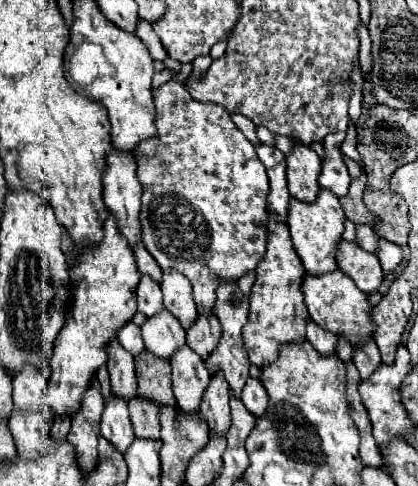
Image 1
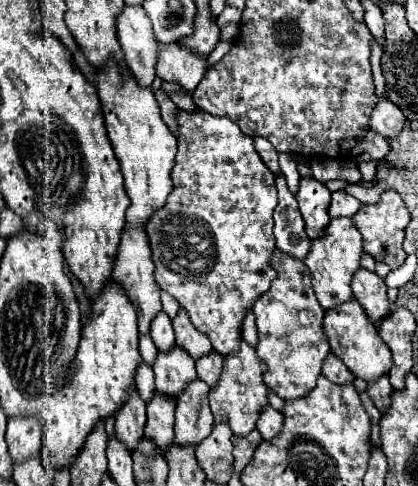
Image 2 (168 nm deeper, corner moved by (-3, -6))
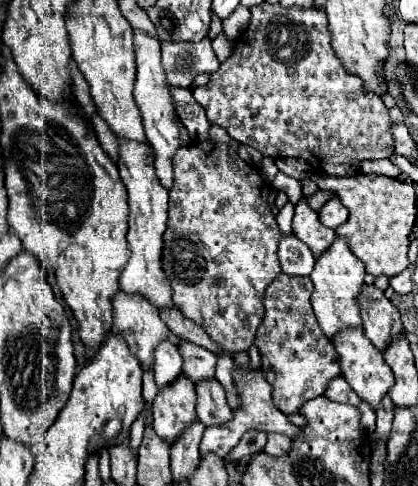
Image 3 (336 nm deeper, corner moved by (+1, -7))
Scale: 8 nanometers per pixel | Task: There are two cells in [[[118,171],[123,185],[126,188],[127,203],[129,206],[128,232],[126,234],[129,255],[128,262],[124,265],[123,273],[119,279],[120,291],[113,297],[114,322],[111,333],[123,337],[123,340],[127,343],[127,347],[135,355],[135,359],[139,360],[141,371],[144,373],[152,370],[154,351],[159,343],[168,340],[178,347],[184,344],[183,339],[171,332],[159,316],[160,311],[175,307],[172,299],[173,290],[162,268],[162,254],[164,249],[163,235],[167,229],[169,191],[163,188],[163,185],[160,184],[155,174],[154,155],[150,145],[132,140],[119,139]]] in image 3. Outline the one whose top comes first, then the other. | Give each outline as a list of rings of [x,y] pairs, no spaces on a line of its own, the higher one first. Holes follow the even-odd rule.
[[[119,139],[118,171],[126,188],[129,206],[128,232],[126,234],[129,255],[128,262],[124,265],[123,273],[119,279],[120,290],[128,295],[141,296],[152,304],[158,312],[164,311],[164,309],[173,309],[175,307],[172,299],[173,290],[162,268],[163,235],[167,229],[169,191],[163,188],[155,174],[152,147],[132,140]]]
[[[120,290],[117,292],[117,295],[113,297],[113,306],[114,322],[111,333],[123,337],[123,340],[127,343],[127,347],[129,347],[131,353],[135,355],[135,359],[139,360],[140,368],[143,373],[152,370],[154,364],[154,351],[159,343],[168,340],[178,347],[184,344],[181,337],[167,328],[154,306],[141,296],[128,295],[124,293],[123,290]]]

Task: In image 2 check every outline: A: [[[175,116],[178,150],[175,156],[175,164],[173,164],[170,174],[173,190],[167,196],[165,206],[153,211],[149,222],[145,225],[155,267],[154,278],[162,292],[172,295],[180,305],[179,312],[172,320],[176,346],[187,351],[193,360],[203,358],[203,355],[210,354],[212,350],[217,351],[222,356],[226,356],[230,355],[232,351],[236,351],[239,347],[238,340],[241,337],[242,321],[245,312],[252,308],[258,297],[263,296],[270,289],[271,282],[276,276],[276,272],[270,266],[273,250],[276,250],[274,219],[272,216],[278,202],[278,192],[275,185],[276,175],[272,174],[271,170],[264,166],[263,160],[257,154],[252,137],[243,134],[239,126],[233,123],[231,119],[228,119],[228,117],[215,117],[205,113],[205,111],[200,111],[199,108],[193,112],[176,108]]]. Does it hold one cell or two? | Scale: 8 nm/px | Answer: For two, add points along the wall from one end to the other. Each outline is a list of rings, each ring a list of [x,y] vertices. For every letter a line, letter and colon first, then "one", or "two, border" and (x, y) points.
A: two, border (180, 307), (183, 308), (190, 320), (208, 338), (212, 349)

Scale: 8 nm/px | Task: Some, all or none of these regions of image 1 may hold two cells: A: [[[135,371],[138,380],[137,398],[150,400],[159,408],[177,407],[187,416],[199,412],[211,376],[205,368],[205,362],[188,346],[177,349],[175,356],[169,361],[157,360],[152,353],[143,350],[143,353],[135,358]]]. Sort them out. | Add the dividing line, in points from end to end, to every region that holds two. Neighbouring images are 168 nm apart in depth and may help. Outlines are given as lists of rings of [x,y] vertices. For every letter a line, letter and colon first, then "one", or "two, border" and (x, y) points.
A: two, border (169, 361), (171, 390), (175, 406)

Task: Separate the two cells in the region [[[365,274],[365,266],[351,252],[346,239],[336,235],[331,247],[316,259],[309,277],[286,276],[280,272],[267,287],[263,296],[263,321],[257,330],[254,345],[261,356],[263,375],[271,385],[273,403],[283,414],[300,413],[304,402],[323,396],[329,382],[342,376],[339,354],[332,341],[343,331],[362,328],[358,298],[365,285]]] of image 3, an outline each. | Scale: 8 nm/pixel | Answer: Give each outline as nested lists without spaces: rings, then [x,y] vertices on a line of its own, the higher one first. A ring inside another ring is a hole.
[[[336,235],[331,247],[315,261],[315,267],[308,278],[314,284],[311,305],[315,318],[327,339],[334,340],[338,334],[352,328],[362,328],[358,298],[365,285],[365,266],[355,257],[346,239]]]
[[[280,272],[269,284],[263,296],[265,312],[257,330],[254,345],[261,356],[263,375],[271,385],[273,403],[285,415],[300,413],[304,402],[323,396],[329,382],[337,376],[342,376],[338,351],[332,340],[327,339],[327,336],[323,334],[315,318],[310,300],[313,290],[314,284],[310,278],[286,276]]]

